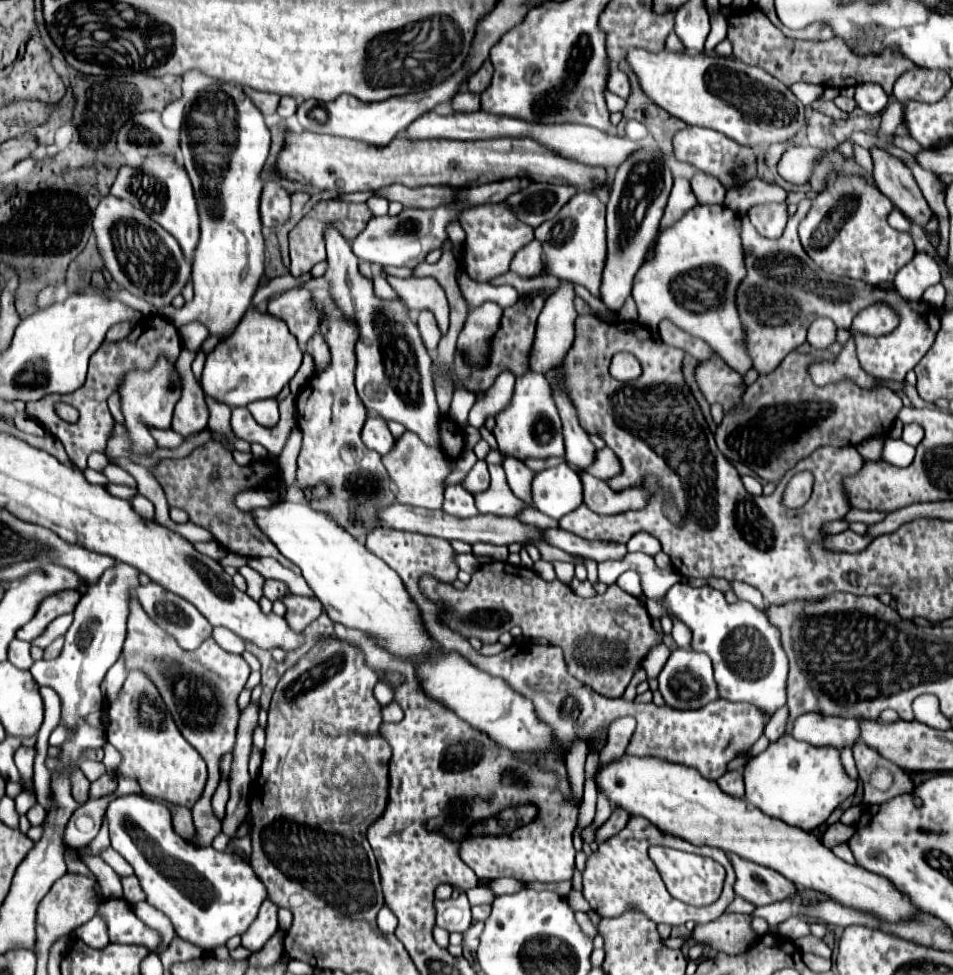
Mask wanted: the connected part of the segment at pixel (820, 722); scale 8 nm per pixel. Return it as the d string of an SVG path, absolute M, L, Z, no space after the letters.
M803 713L795 721L793 737L803 739L815 747L833 745L835 749L841 751L845 747L853 747L861 739L861 727L855 719Z

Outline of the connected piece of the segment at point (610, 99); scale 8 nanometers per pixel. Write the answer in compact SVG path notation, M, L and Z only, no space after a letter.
M605 91L605 102L607 109L609 109L611 113L623 111L625 108L625 100L621 99L621 97L617 97L617 95L613 95L613 93L609 93L609 91Z

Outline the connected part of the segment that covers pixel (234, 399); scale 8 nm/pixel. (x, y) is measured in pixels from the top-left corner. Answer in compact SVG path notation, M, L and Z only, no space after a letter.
M253 309L245 313L233 335L207 355L201 389L207 397L229 407L247 407L251 401L277 397L301 367L301 359L303 353L285 321Z

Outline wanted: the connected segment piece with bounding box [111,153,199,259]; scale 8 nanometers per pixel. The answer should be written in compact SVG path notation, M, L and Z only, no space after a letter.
M161 153L161 155L147 157L139 167L123 165L111 187L111 195L119 199L127 199L133 207L143 209L153 221L165 227L181 243L181 249L187 259L193 255L193 249L199 241L197 205L195 205L195 197L193 197L187 171L173 155Z

